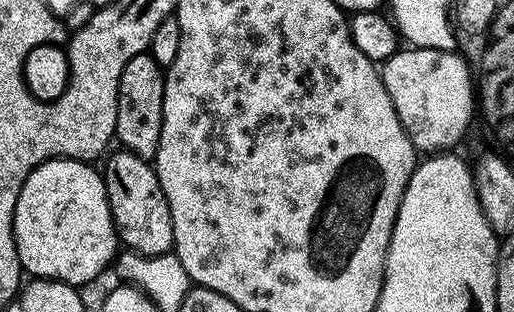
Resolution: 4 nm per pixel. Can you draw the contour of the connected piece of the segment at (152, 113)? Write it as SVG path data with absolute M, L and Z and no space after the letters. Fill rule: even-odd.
M150 53L132 57L132 61L128 61L128 65L124 65L124 73L120 77L114 133L117 142L122 142L119 144L125 150L147 161L153 161L156 157L156 149L160 149L165 84L164 67L156 62Z

